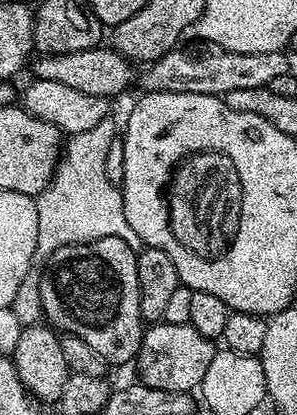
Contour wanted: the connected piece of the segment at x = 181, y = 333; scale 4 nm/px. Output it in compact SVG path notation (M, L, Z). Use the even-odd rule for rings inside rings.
M163 320L149 325L144 331L140 351L134 359L134 367L140 373L139 381L150 388L171 394L195 391L206 376L206 368L210 368L210 360L214 360L218 352L216 345L213 339L202 336L202 332L189 325L170 324Z

